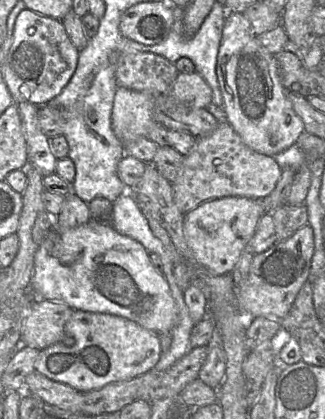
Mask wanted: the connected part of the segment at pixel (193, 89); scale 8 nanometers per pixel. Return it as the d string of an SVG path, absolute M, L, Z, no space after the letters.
M179 72L170 90L170 95L179 103L195 108L206 108L212 103L212 90L202 76Z

